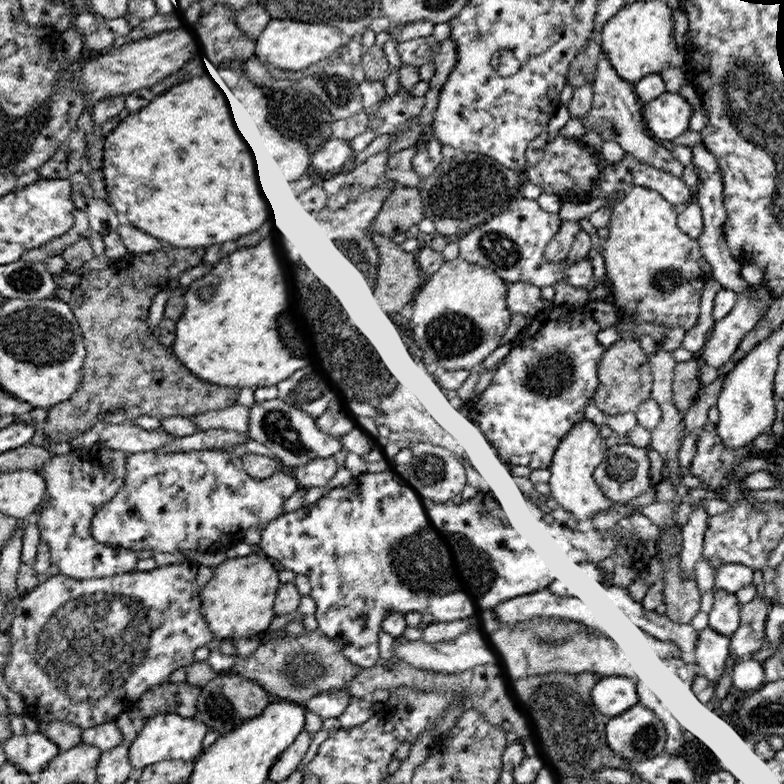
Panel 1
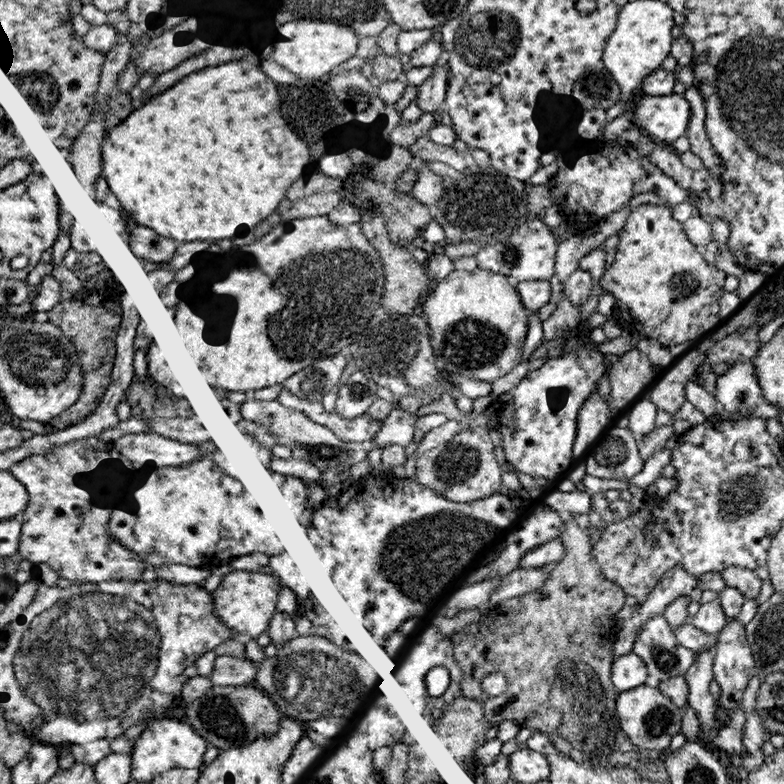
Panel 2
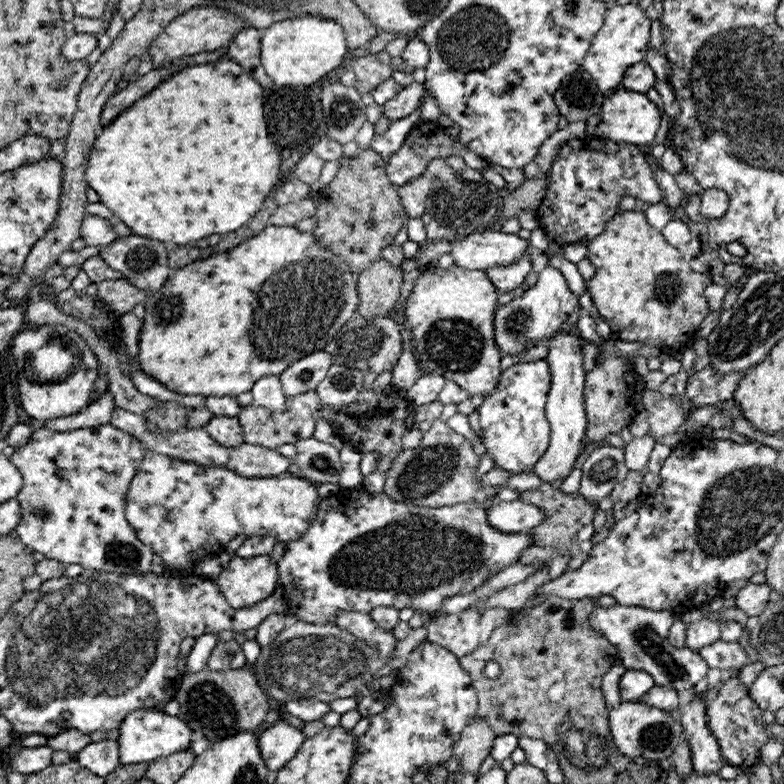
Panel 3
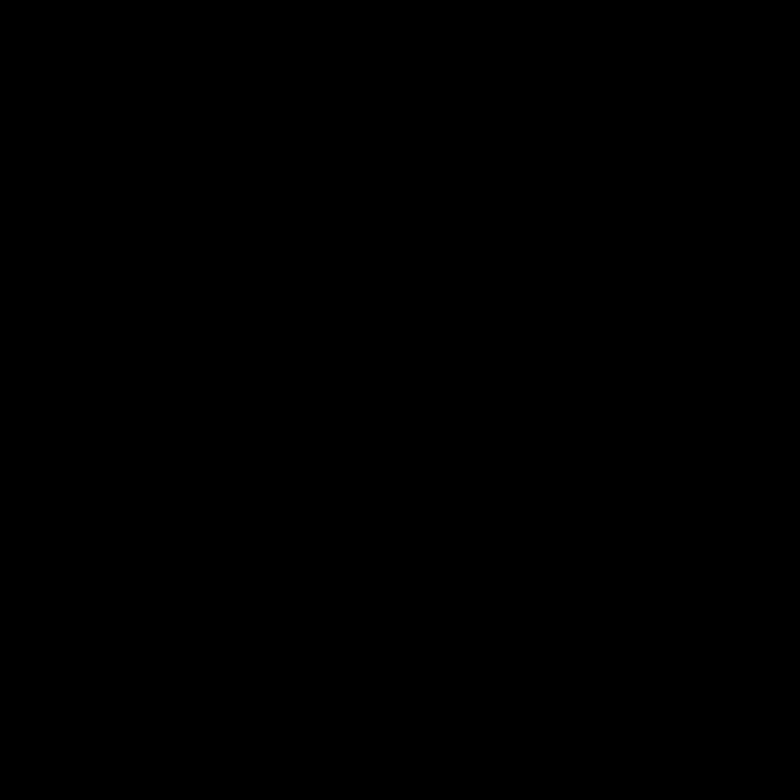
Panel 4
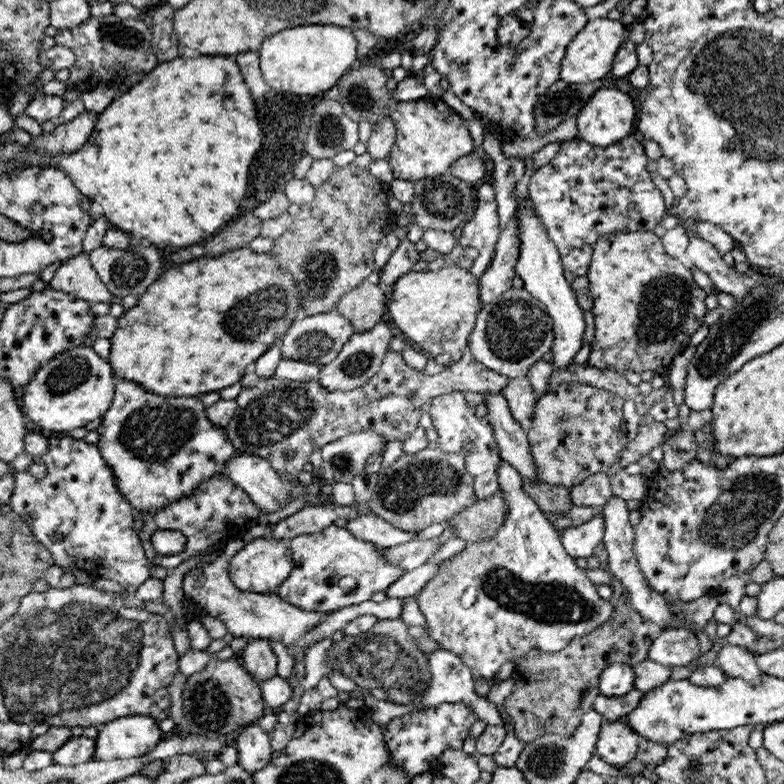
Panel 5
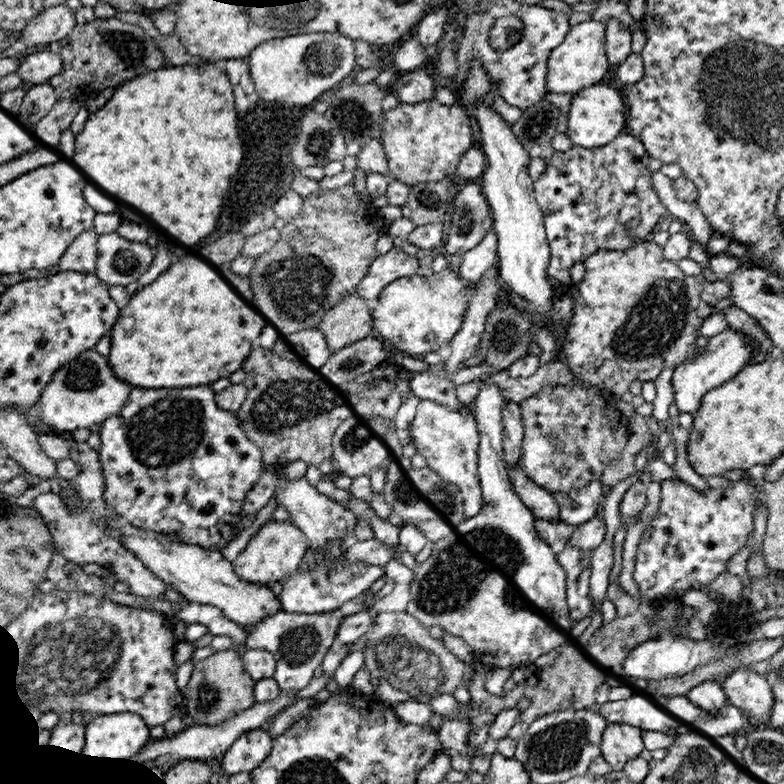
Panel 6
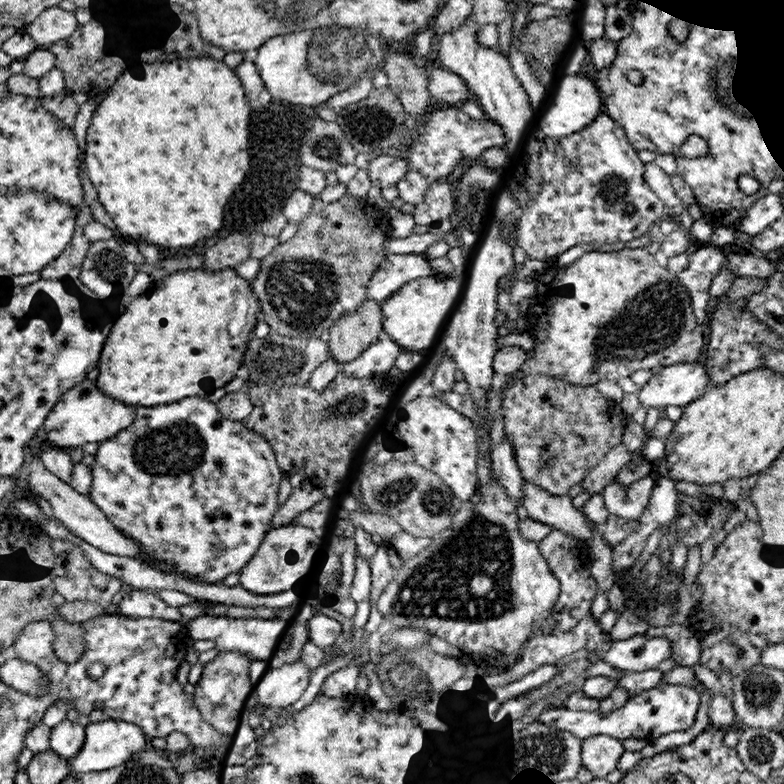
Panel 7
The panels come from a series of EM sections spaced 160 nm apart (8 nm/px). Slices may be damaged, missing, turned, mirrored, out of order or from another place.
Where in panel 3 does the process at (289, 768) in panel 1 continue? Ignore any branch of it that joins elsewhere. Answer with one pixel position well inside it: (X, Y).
(279, 743)

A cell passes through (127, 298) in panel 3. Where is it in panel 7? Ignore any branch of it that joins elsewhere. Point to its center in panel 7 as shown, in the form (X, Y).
(68, 266)

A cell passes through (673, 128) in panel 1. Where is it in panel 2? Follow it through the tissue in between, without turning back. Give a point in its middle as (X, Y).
(667, 119)

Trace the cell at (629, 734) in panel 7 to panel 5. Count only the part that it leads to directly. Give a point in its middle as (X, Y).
(672, 713)

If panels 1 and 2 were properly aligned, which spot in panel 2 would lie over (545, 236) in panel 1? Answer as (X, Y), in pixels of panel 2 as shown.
(559, 245)

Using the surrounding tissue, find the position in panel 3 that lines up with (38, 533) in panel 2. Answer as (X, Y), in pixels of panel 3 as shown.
(42, 524)

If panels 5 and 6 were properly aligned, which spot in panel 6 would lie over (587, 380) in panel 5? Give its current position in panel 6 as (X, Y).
(583, 384)

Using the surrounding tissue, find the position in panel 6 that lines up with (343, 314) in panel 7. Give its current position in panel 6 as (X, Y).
(324, 316)

